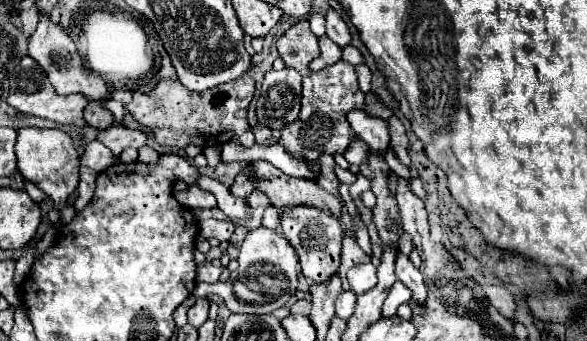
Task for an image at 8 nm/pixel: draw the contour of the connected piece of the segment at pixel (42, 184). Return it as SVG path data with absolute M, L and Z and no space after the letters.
M20 128L16 138L16 158L20 174L46 192L54 200L56 208L66 208L66 198L78 188L80 180L80 156L74 148L72 138L62 130L44 128Z

